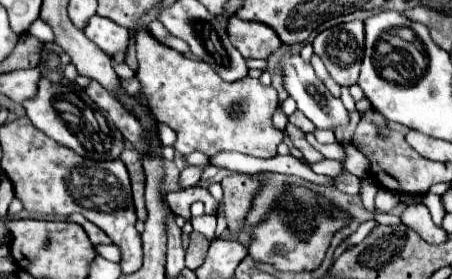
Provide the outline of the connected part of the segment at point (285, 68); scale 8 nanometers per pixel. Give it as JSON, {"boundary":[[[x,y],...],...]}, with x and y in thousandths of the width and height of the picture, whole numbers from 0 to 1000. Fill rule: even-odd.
{"boundary":[[[628,194],[619,208],[619,251],[624,251],[624,294],[628,294],[633,330],[655,358],[659,394],[673,401],[677,423],[686,423],[699,444],[699,459],[735,459],[739,466],[743,452],[770,444],[770,394],[761,387],[761,373],[726,330],[717,294],[699,272],[690,229],[668,215],[664,194]]]}

